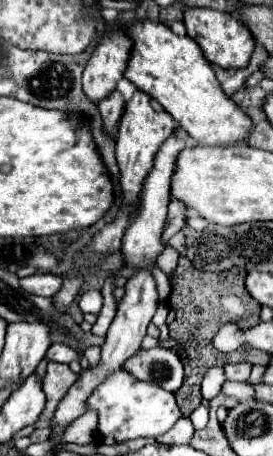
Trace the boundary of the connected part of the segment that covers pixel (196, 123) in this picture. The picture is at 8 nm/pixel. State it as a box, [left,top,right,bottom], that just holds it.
[125,19,253,145]

